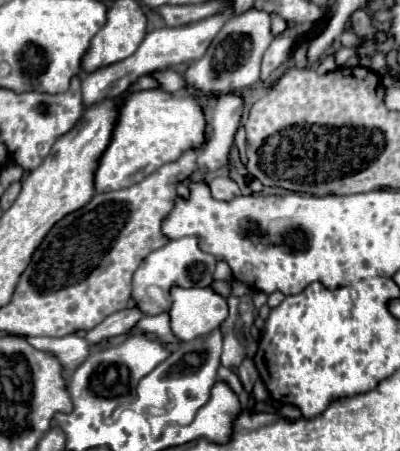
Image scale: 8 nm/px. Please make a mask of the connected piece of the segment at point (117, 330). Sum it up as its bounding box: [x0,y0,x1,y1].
[86,308,142,344]

